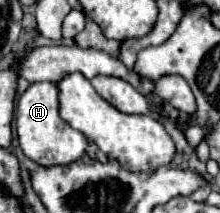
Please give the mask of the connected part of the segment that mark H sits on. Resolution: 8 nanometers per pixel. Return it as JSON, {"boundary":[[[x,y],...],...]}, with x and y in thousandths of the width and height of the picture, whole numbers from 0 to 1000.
{"boundary":[[[159,385],[95,441],[77,479],[77,638],[105,723],[195,789],[314,779],[395,723],[395,648],[268,545],[268,404],[250,385]]]}

